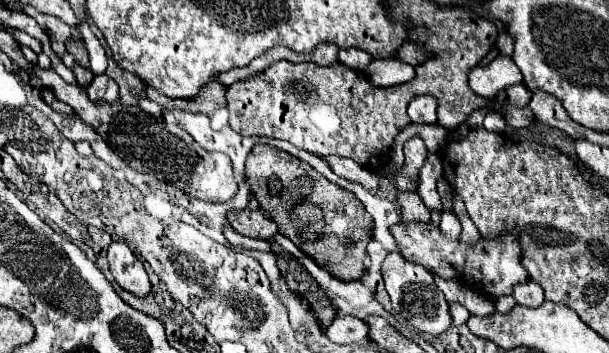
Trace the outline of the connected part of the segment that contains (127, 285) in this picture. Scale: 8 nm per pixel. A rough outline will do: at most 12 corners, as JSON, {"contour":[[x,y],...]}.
{"contour":[[125,242],[111,244],[109,270],[137,296],[151,290],[143,262]]}

